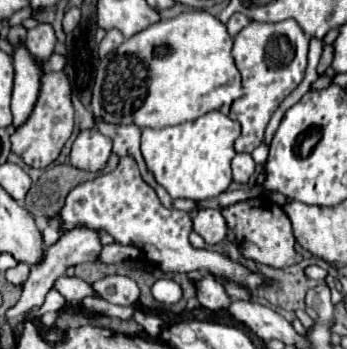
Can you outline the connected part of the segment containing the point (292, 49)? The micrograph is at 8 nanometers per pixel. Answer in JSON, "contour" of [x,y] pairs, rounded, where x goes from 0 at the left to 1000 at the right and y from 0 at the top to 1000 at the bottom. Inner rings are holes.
{"contour":[[[847,54],[761,66],[720,60],[680,106],[669,135],[669,163],[697,215],[703,278],[680,284],[663,307],[663,341],[692,347],[697,381],[680,398],[686,438],[726,438],[761,398],[767,358],[801,301],[865,244],[882,203],[888,106]]]}

